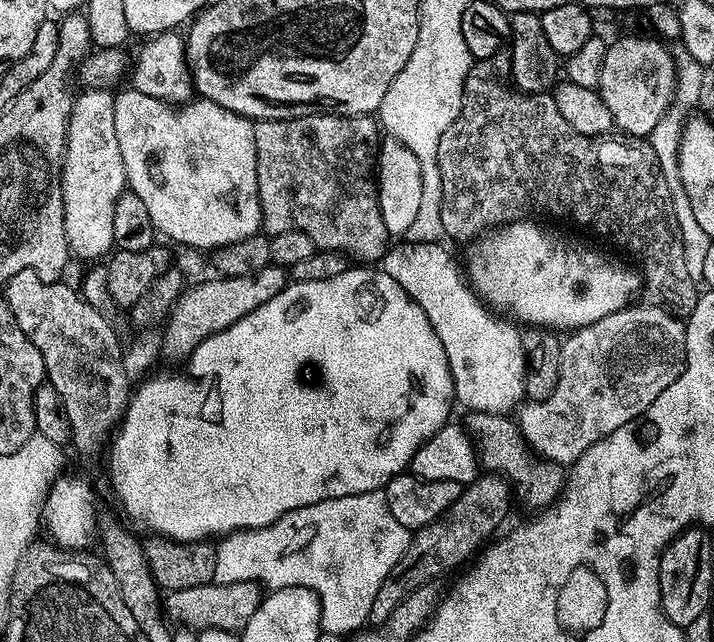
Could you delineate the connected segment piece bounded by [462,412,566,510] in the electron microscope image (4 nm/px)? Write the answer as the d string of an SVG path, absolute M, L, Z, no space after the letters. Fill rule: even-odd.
M468 412L462 420L472 445L476 448L479 467L488 474L499 474L505 480L516 484L532 484L524 492L524 500L532 510L543 510L557 498L566 487L566 468L562 464L553 464L543 458L537 458L532 449L524 442L513 417L499 412Z

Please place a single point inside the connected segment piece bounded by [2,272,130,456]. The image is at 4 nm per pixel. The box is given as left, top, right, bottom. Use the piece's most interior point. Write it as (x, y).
(81, 354)

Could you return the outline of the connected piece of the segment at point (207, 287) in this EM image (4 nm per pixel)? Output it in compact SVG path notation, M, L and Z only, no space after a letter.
M273 263L248 276L215 279L204 280L193 288L185 287L172 305L166 316L168 325L164 328L164 340L162 336L162 356L166 359L187 361L203 340L210 338L215 332L226 330L238 318L250 316L254 310L258 310L258 306L270 302L274 294L278 294L290 283L289 273Z

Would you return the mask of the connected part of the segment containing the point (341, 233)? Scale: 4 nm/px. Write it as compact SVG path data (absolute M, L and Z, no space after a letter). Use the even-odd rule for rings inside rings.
M317 114L293 116L290 120L258 120L252 129L263 231L271 237L283 234L285 230L302 230L302 234L314 238L317 249L341 252L356 262L383 261L390 247L390 237L386 222L382 222L376 193L376 158L380 154L381 125L371 115Z

